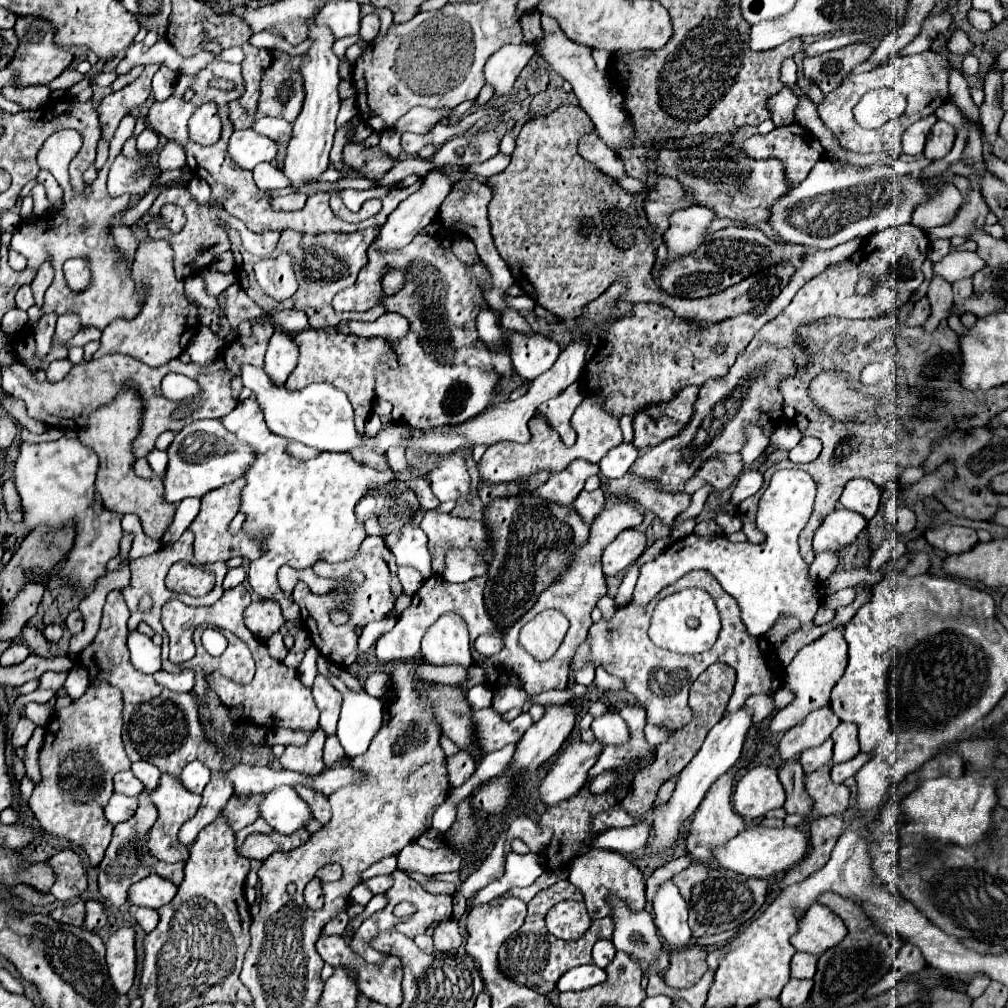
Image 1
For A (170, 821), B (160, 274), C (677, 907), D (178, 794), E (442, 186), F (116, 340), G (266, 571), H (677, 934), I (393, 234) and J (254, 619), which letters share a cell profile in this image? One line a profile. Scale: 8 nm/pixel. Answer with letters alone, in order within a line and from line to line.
A D
B F
C H
E I
G
J

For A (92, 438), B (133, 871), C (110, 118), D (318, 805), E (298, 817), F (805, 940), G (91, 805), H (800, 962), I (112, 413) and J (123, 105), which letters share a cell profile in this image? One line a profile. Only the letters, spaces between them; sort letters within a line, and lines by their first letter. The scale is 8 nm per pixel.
A I
B
C J
D
E
F
G
H

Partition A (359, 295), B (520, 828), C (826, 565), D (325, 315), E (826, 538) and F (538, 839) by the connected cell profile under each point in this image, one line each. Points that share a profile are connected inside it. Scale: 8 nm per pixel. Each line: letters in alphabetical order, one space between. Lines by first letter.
A
B F
C
D
E

